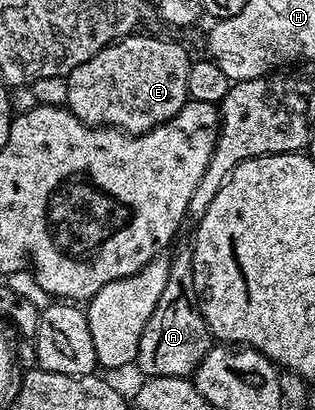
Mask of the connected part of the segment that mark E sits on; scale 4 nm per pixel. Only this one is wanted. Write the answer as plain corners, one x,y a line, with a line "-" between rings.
134,34
115,40
95,58
75,66
68,74
65,104
92,128
119,128
140,134
167,122
189,100
187,74
191,55
173,40

